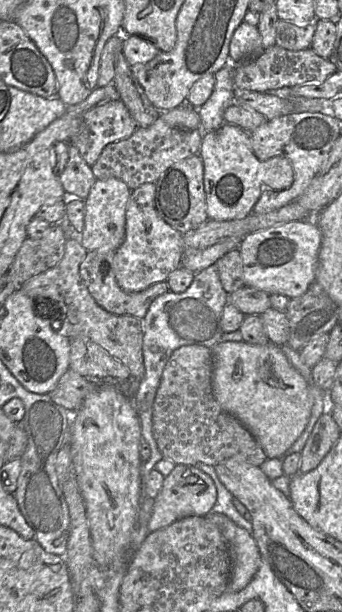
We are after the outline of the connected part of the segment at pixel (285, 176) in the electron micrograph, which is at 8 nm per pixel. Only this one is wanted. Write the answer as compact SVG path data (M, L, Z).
M223 123L219 128L204 132L198 153L204 165L204 191L209 220L241 219L253 211L264 188L288 189L294 181L291 162L283 156L260 161L254 154L249 132Z

